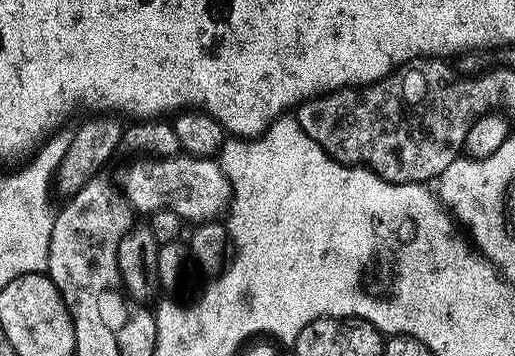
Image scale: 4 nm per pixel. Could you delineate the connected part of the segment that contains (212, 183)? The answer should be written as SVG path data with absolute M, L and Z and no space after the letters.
M177 154L165 156L163 158L140 158L140 196L132 196L130 200L136 200L137 213L151 214L157 208L169 208L174 210L180 219L185 222L208 222L225 211L230 199L228 191L228 180L224 177L224 171L220 168L215 159L202 156L189 156L187 154Z

